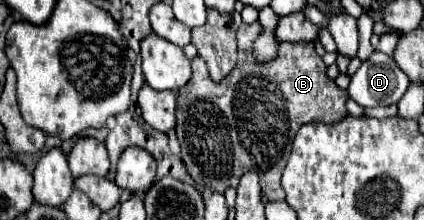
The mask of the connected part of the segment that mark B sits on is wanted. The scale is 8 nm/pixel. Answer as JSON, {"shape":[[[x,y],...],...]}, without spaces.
{"shape":[[[258,20],[254,24],[242,24],[238,28],[238,62],[224,78],[224,82],[212,82],[208,76],[208,68],[200,56],[192,60],[192,78],[188,84],[178,90],[178,106],[176,106],[176,136],[182,148],[182,160],[188,168],[190,178],[208,190],[236,188],[238,180],[244,172],[256,170],[260,174],[260,188],[268,196],[268,200],[284,200],[284,190],[280,186],[280,178],[292,148],[292,138],[296,130],[308,122],[340,122],[346,112],[346,98],[348,92],[338,88],[332,78],[326,74],[326,64],[316,54],[312,42],[280,42],[280,54],[272,58],[272,62],[258,64],[252,58],[252,42],[260,36]]]}

